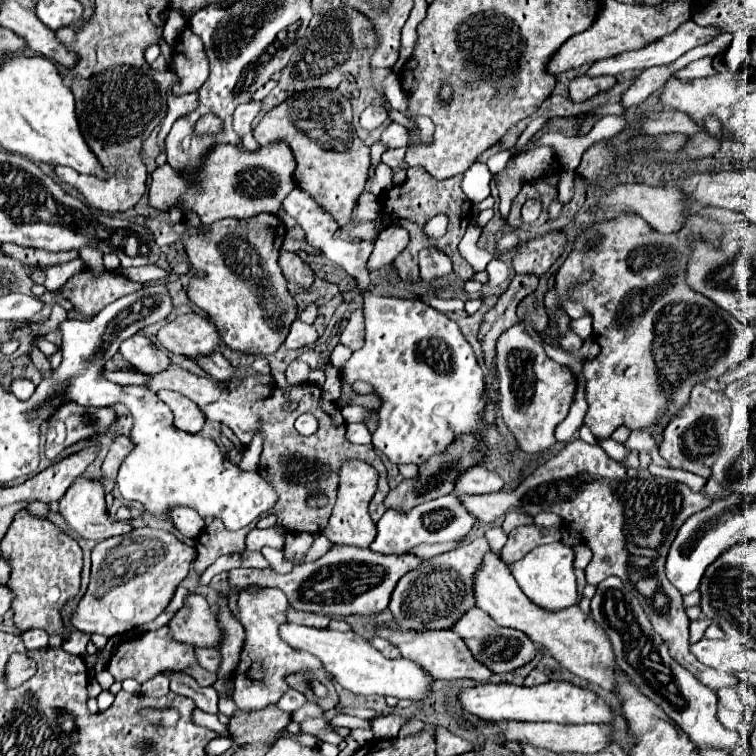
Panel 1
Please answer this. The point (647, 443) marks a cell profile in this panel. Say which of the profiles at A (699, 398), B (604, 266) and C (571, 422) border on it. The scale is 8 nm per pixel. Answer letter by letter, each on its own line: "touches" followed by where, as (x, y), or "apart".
A: touches (664, 457)
B: touches (643, 429)
C: apart

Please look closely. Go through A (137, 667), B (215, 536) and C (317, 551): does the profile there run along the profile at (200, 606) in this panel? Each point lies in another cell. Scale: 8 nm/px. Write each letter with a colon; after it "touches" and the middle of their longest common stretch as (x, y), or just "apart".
A: touches (178, 639)
B: apart
C: apart

